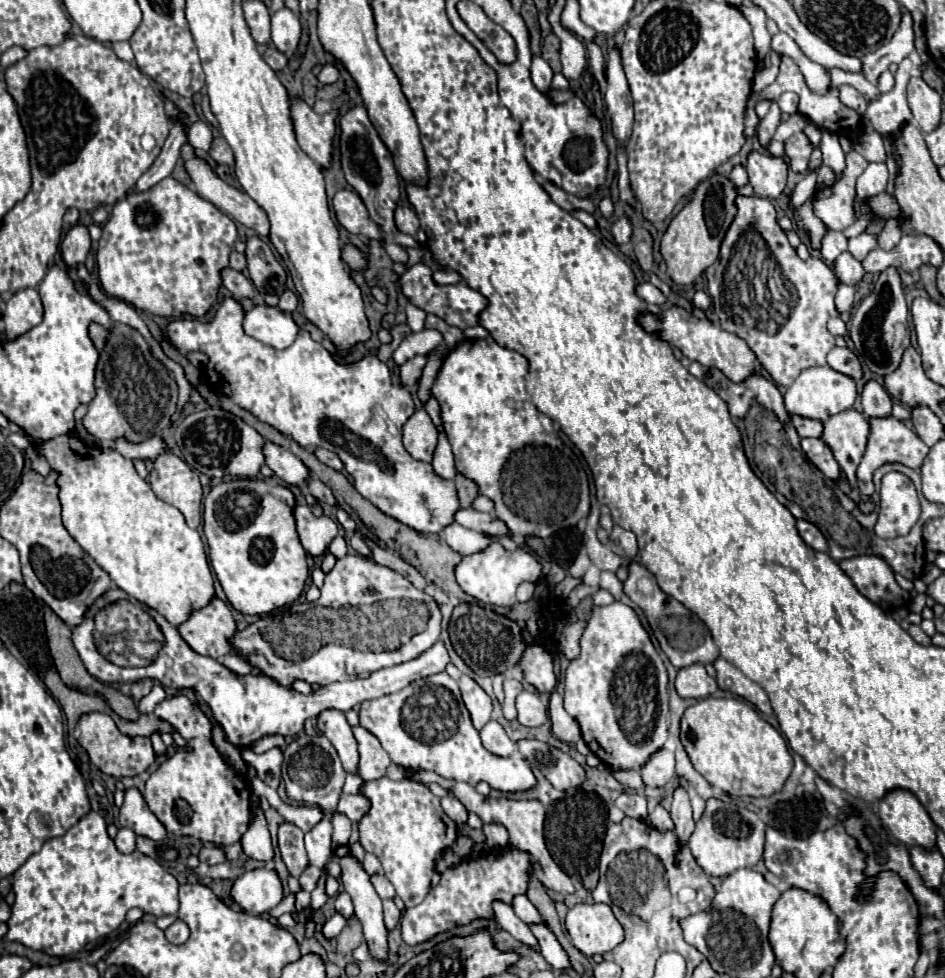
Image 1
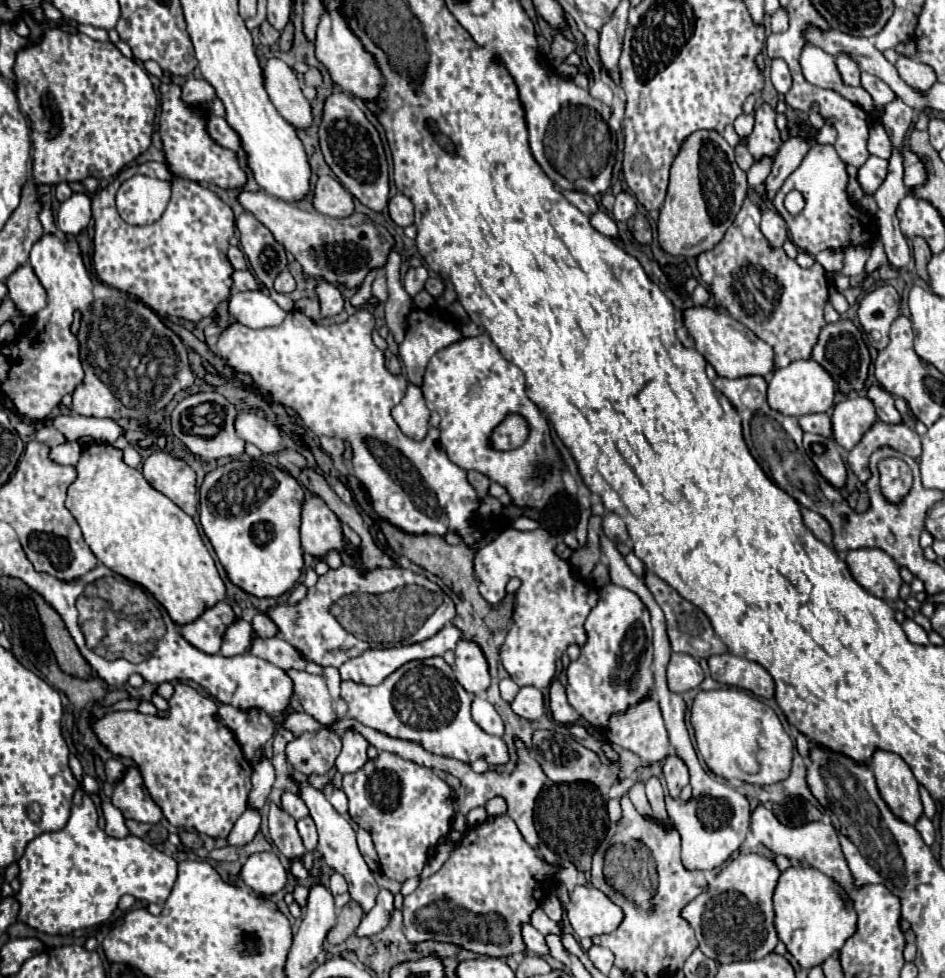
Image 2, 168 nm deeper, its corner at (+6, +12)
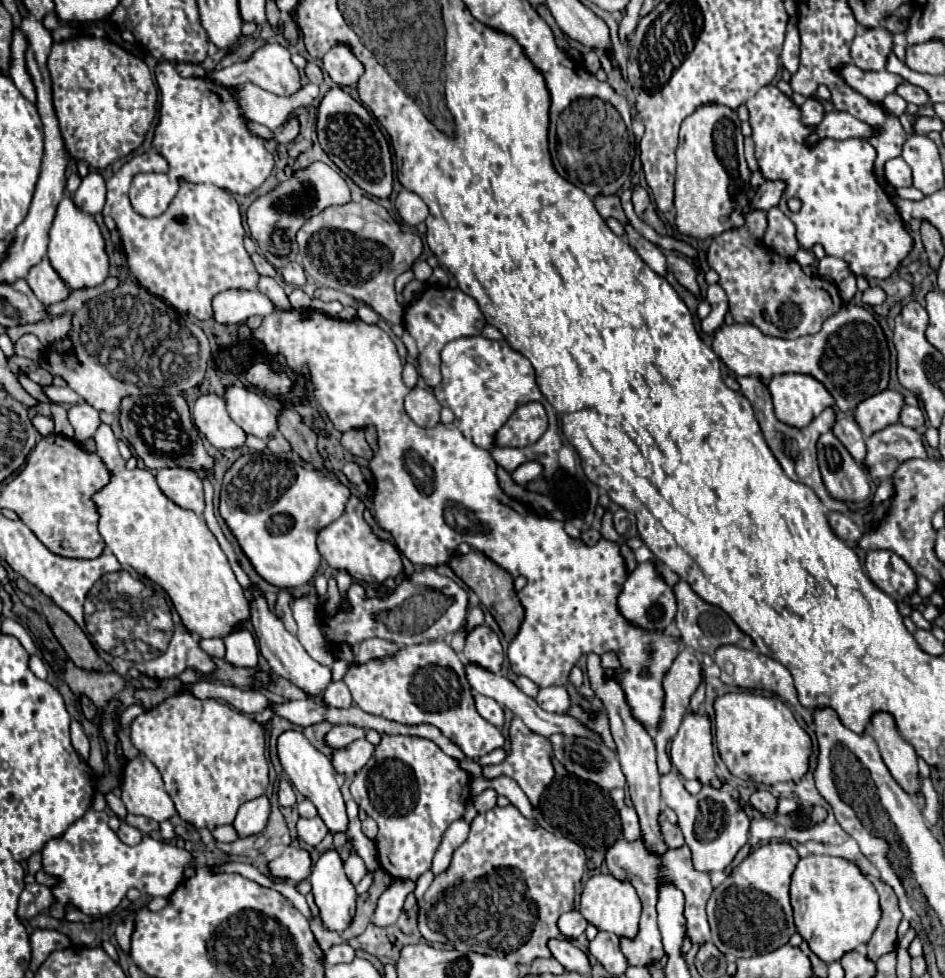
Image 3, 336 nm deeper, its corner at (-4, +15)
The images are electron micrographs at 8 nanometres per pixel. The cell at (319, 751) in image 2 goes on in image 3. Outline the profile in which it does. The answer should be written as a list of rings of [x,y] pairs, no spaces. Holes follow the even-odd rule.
[[[334,725],[330,729],[330,733],[326,735],[326,743],[332,749],[342,749],[344,745],[348,745],[354,739],[360,739],[364,735],[366,735],[366,729],[362,729],[362,727],[354,727],[354,725]]]

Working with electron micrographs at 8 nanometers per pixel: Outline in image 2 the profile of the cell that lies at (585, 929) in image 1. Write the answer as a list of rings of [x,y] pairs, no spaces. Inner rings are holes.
[[[576,886],[566,906],[568,922],[578,938],[614,932],[622,922],[622,910],[592,886]]]

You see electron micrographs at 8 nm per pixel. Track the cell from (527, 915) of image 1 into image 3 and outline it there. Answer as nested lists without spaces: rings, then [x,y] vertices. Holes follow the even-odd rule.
[[[568,911],[558,921],[558,927],[560,927],[562,935],[566,935],[570,939],[578,939],[584,933],[586,925],[588,925],[588,921],[578,911]]]

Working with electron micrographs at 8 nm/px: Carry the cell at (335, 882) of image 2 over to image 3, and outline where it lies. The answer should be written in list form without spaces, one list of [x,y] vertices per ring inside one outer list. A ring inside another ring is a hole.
[[[350,853],[350,857],[344,863],[344,869],[346,869],[346,875],[352,881],[352,885],[358,885],[358,881],[368,873],[364,861],[356,853]]]

